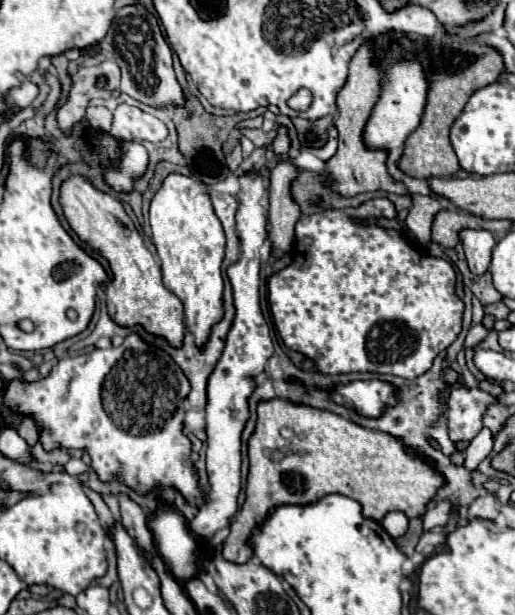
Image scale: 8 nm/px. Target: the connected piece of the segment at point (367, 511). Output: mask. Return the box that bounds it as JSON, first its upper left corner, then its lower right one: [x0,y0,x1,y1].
[222,399,442,563]

